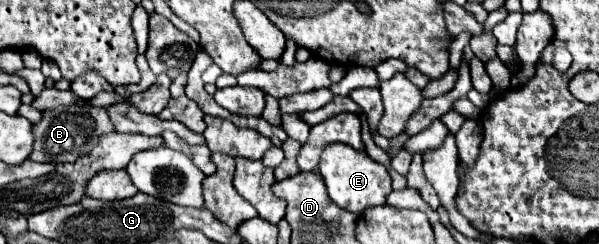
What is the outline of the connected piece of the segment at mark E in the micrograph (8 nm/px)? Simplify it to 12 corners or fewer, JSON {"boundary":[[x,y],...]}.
{"boundary":[[348,144],[324,148],[328,196],[354,214],[384,204],[388,170]]}

